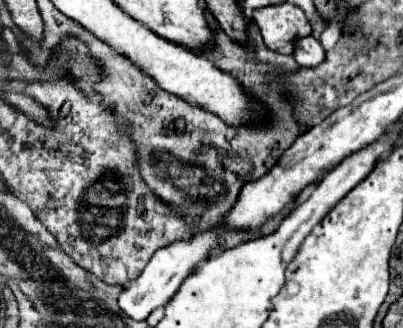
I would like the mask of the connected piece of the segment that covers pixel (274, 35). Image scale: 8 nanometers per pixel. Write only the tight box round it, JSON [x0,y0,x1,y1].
[251,3,311,55]

